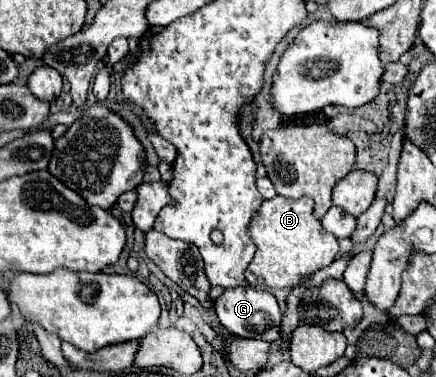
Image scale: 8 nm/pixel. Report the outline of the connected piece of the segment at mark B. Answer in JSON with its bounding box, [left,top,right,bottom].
[245,197,337,289]

